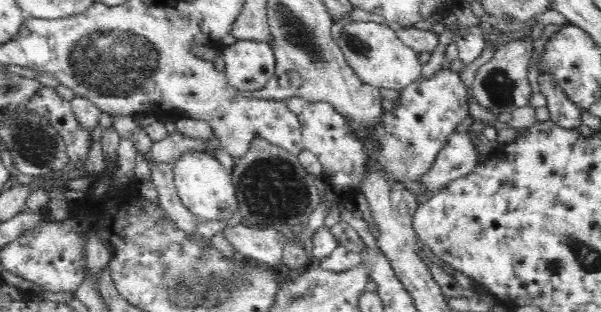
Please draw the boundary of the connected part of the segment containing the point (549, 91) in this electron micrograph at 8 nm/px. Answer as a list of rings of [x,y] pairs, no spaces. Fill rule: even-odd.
[[[542,69],[536,83],[539,91],[545,96],[550,119],[565,129],[578,130],[582,125],[583,110],[569,99],[550,69]]]

